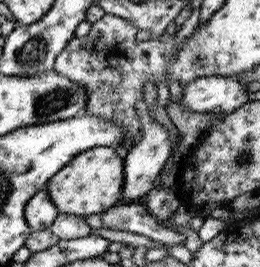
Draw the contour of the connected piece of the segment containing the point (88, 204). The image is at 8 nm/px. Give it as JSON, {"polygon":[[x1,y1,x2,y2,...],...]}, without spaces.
{"polygon":[[95,146,84,150,72,158,60,172,54,174,45,188,59,213,82,217,99,214,120,204,124,190,123,158,114,151,114,147]]}

